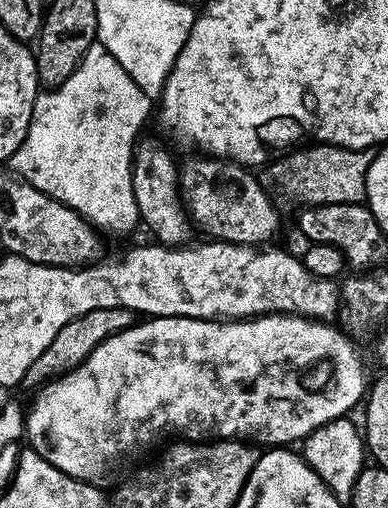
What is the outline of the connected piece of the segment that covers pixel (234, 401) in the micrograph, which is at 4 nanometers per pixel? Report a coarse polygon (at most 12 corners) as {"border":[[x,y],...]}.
{"border":[[301,315],[147,317],[45,382],[25,439],[103,489],[159,443],[295,445],[360,406]]}

